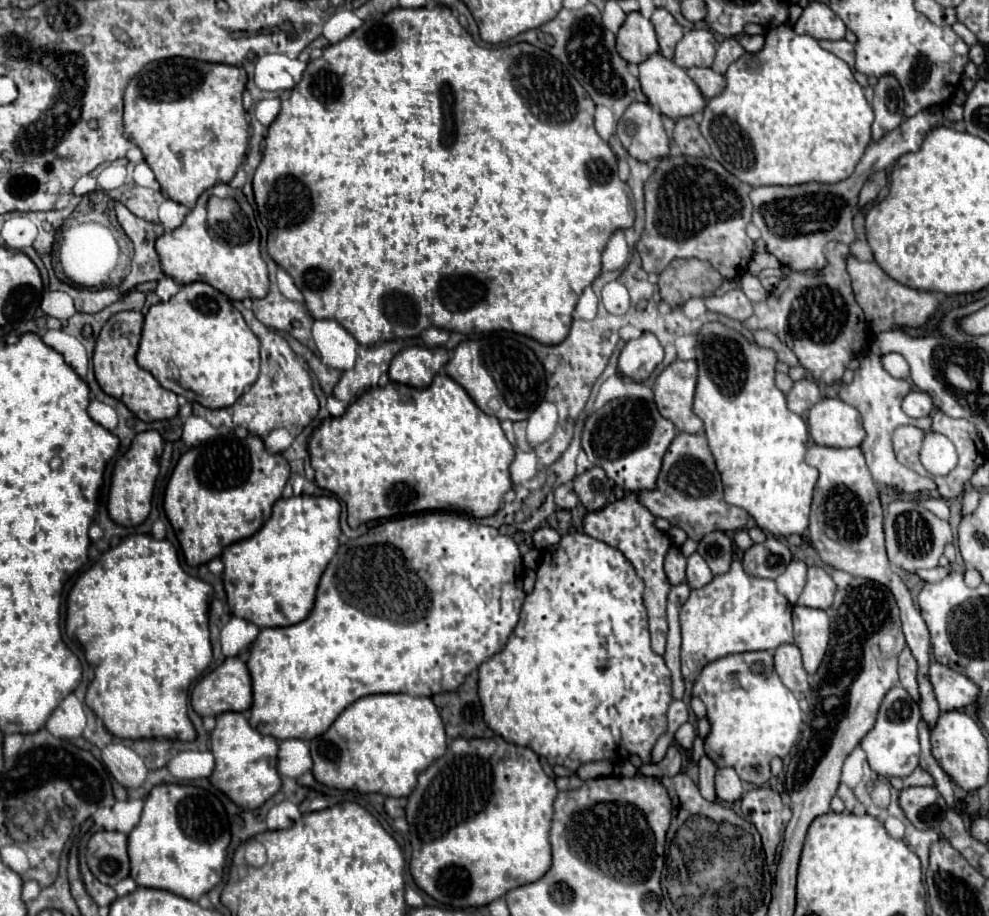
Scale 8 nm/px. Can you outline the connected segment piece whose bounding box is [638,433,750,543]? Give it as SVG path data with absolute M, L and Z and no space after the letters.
M678 433L664 457L658 487L654 491L642 491L638 497L642 505L646 505L656 517L664 517L674 527L684 529L686 535L696 543L712 531L744 529L750 517L744 509L724 501L720 473L714 465L714 457L704 433Z

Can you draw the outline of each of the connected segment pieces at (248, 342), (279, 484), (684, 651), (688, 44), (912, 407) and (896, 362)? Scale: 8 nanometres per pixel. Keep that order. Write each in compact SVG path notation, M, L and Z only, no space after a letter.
M196 281L182 285L170 301L150 307L136 359L164 389L188 401L202 393L202 405L220 409L232 405L258 379L260 341L220 291Z
M234 433L218 435L200 447L188 449L180 457L164 495L164 511L176 531L188 565L204 565L214 557L220 557L228 545L252 537L270 519L272 505L282 497L288 477L288 461L282 455L270 455L256 435L248 435L246 439L238 439Z
M740 559L732 561L732 567L728 573L714 577L706 587L694 589L690 593L690 599L680 609L680 627L682 627L682 647L680 647L680 659L682 659L682 677L684 681L696 681L704 665L710 661L716 661L720 657L732 655L732 653L744 653L744 651L776 651L784 643L794 643L792 637L792 605L788 599L776 589L776 583L772 579L752 577L742 569Z
M692 29L676 45L674 63L682 69L710 67L716 55L716 39L710 29Z
M912 391L912 393L908 393L904 397L902 409L910 417L926 417L926 415L930 415L934 411L934 401L924 391Z
M888 353L882 357L882 367L896 379L906 379L910 369L908 369L908 363L906 359L900 355L900 353Z

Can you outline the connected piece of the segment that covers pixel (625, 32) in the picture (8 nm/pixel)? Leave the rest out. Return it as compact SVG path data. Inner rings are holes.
M630 13L618 31L616 51L624 61L636 65L646 61L650 55L658 53L654 25L640 13Z

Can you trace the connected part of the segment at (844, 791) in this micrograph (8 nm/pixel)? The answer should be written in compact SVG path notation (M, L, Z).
M840 783L840 787L838 787L838 793L836 793L842 801L844 801L844 805L846 805L846 811L852 811L854 809L854 803L856 803L856 797L854 797L854 793L852 793L852 789L848 787L848 785L844 785L844 783Z

